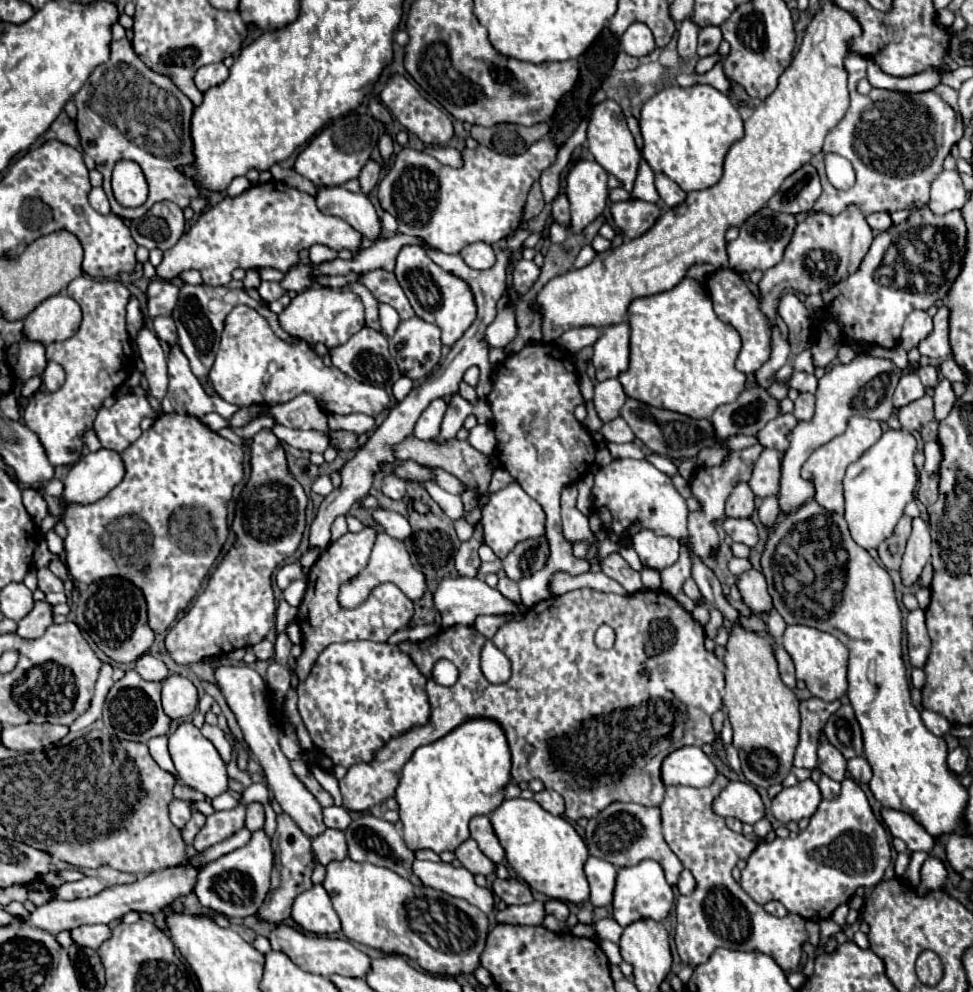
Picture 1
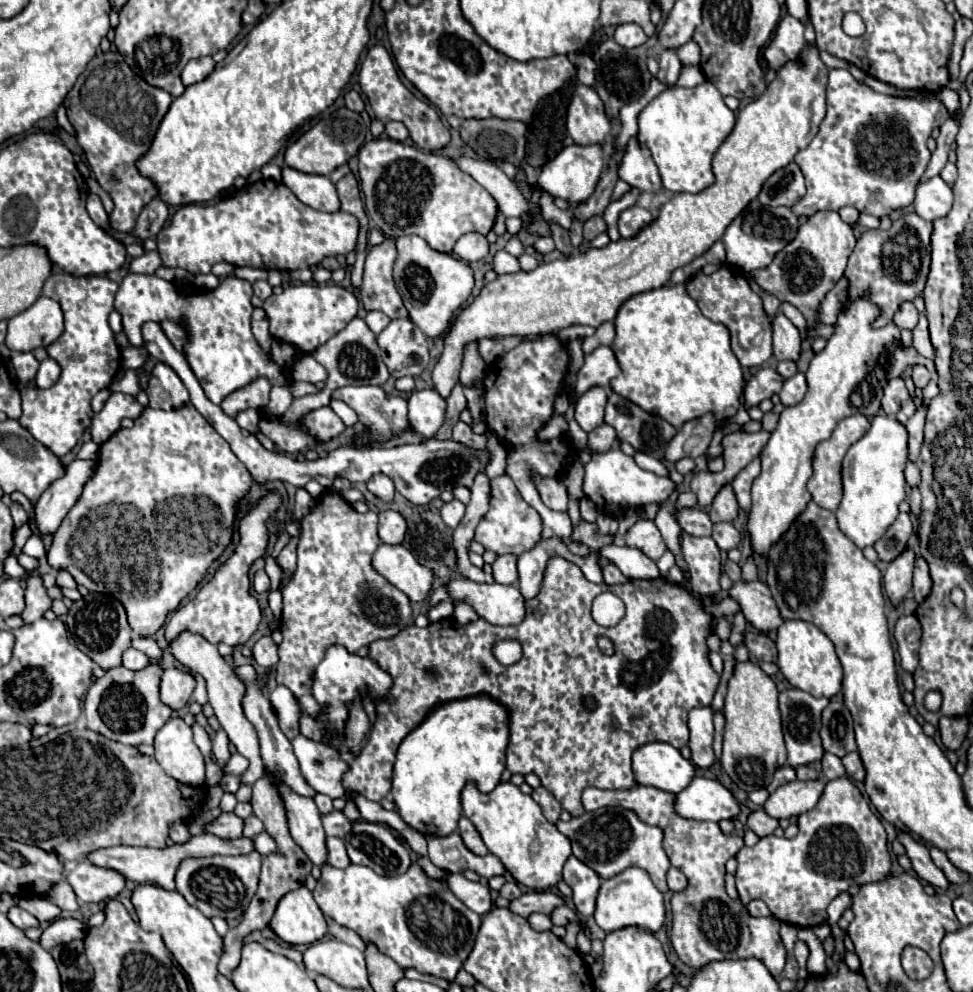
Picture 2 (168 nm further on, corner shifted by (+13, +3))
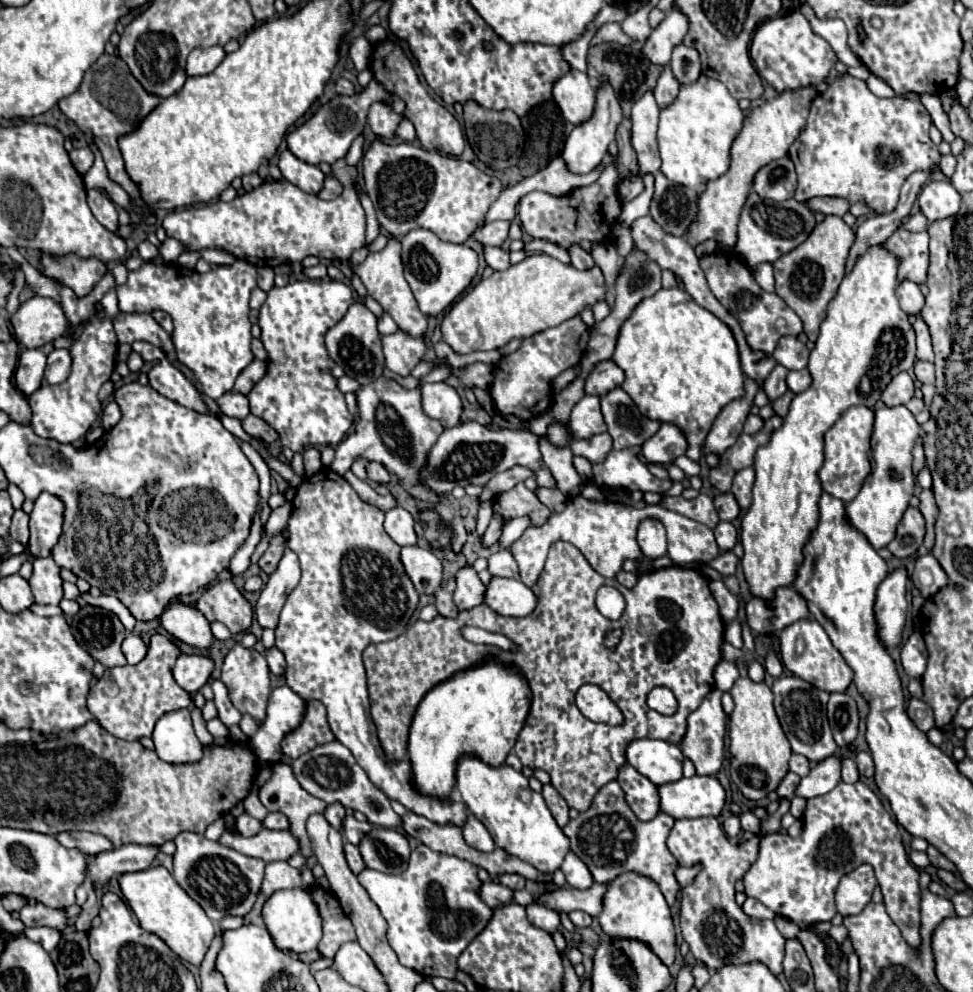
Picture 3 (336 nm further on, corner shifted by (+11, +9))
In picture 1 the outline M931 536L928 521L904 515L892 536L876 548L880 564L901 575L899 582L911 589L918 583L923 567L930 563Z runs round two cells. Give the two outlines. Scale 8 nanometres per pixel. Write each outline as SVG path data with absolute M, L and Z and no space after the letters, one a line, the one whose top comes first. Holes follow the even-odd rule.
M904 515L899 522L892 536L884 540L881 545L876 548L879 553L880 564L885 569L898 572L900 564L902 564L902 556L906 550L906 544L912 532L912 518Z
M912 519L912 532L906 544L905 553L902 556L902 564L897 574L901 575L899 582L911 589L918 583L923 573L923 567L930 563L931 558L931 536L928 521L923 519Z

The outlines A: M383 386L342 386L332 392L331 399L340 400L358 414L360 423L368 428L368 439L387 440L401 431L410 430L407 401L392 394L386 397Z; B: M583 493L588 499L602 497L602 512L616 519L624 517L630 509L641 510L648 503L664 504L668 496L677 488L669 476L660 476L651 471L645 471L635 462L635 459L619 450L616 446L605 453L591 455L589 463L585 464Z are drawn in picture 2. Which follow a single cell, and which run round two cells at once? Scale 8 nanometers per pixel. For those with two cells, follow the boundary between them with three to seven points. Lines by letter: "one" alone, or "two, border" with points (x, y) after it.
A: one
B: one

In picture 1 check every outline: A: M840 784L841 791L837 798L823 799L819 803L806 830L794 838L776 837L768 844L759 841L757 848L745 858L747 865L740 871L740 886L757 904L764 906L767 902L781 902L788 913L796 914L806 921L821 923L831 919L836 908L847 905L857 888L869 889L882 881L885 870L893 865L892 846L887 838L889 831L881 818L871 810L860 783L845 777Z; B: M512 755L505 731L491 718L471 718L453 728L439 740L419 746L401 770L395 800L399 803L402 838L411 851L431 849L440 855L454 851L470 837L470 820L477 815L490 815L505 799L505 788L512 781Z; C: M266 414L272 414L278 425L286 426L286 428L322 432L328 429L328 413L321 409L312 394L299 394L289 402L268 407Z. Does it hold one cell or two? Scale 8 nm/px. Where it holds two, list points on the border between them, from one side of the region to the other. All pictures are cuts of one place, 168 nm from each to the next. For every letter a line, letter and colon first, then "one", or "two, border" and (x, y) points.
A: one
B: one
C: one

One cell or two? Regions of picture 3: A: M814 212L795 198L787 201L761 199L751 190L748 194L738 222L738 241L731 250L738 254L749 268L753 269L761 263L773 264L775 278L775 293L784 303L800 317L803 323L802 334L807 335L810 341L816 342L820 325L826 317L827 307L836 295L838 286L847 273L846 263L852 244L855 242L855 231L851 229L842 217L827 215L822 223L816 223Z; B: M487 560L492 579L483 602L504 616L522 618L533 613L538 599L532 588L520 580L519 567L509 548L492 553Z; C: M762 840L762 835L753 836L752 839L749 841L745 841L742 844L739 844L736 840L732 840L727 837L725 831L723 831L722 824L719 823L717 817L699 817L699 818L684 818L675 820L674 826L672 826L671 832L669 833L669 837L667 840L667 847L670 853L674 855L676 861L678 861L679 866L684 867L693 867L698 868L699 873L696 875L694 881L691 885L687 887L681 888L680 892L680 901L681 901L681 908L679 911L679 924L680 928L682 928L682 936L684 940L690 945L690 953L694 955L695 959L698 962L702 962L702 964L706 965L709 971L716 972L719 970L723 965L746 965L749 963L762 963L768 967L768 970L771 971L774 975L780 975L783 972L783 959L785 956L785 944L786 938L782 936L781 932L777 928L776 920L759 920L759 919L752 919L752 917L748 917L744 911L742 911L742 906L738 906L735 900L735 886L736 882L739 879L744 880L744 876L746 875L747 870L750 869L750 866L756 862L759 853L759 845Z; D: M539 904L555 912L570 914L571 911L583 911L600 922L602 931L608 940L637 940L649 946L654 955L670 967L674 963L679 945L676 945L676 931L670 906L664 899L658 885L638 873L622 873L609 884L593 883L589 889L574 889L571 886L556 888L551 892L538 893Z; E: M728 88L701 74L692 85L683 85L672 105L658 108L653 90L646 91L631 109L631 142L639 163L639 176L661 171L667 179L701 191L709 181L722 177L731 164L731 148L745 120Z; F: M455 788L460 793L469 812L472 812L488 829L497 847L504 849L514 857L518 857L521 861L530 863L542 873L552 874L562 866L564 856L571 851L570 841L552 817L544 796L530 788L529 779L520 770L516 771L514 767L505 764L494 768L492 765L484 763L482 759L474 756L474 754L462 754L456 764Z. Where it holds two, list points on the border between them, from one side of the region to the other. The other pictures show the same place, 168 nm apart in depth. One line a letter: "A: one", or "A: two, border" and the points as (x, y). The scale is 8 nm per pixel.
A: two, border (816, 223), (803, 241), (782, 254), (773, 264)
B: two, border (492, 578), (494, 576), (502, 576), (519, 580)
C: one
D: two, border (607, 884), (602, 897), (602, 907), (595, 920)
E: two, border (661, 109), (658, 114), (656, 129), (660, 170)
F: one

